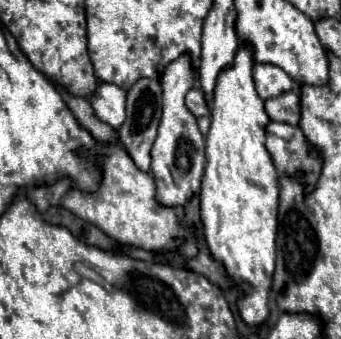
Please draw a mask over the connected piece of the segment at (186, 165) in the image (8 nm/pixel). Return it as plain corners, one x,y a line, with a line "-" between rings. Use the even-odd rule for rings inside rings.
180,56
162,74
162,118
158,138
152,146
152,176
156,180
156,200
160,206
186,206
200,192
200,180
206,166
206,142
198,130
194,114
184,106
184,98
194,84
190,56

